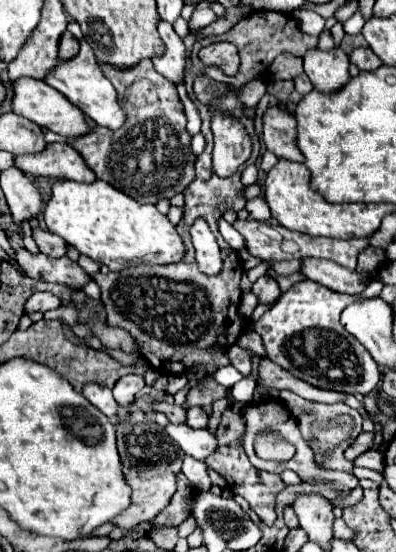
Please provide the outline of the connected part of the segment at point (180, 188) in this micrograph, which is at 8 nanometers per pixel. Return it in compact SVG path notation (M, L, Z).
M142 60L136 68L122 72L112 66L100 68L114 84L128 120L120 130L100 128L90 120L92 132L76 138L72 146L82 154L98 180L108 182L140 204L156 204L162 198L170 200L174 194L184 192L184 188L194 180L196 156L190 150L184 106L174 84L164 80L164 76L154 70L152 60Z

